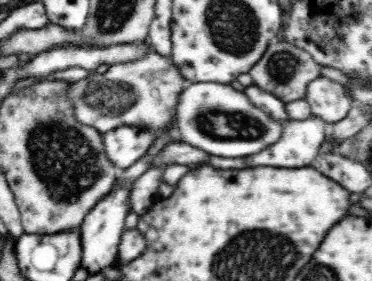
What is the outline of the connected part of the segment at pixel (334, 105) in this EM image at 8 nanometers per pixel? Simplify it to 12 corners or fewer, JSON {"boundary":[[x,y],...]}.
{"boundary":[[324,76],[308,86],[313,116],[329,127],[355,104]]}

